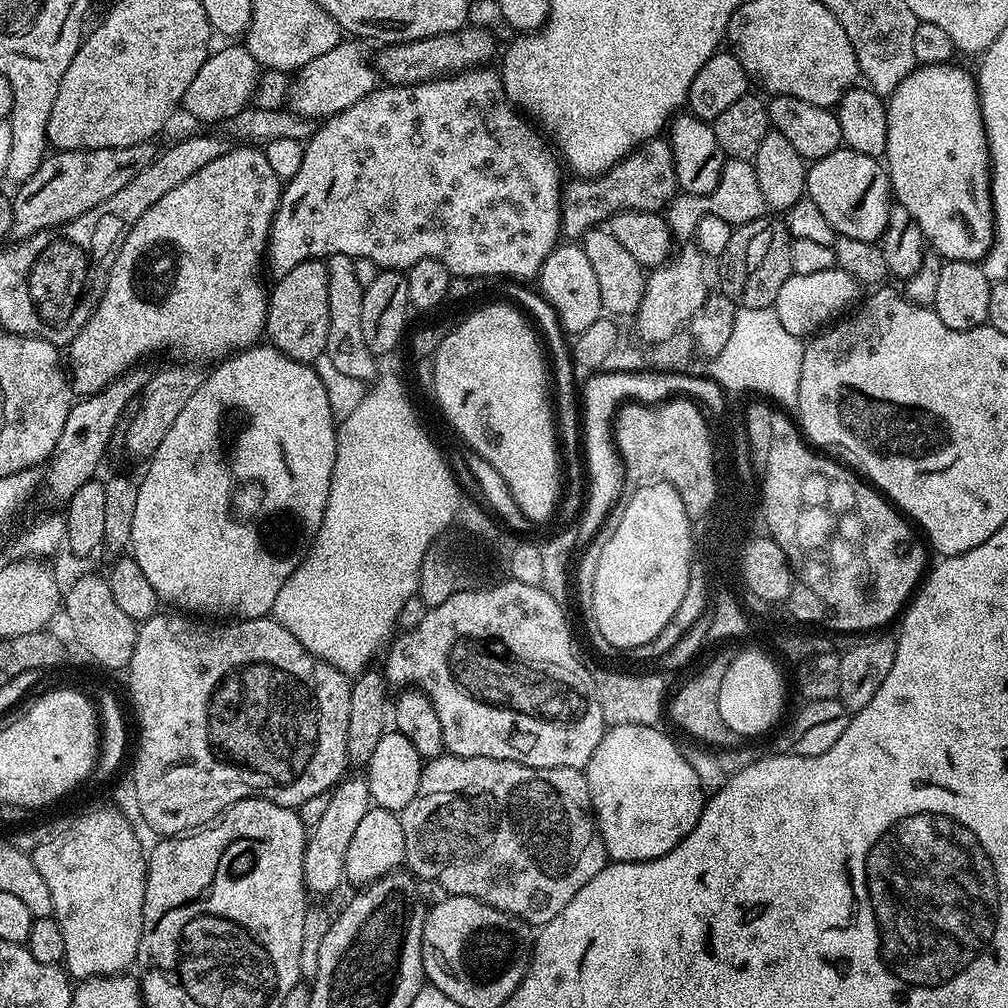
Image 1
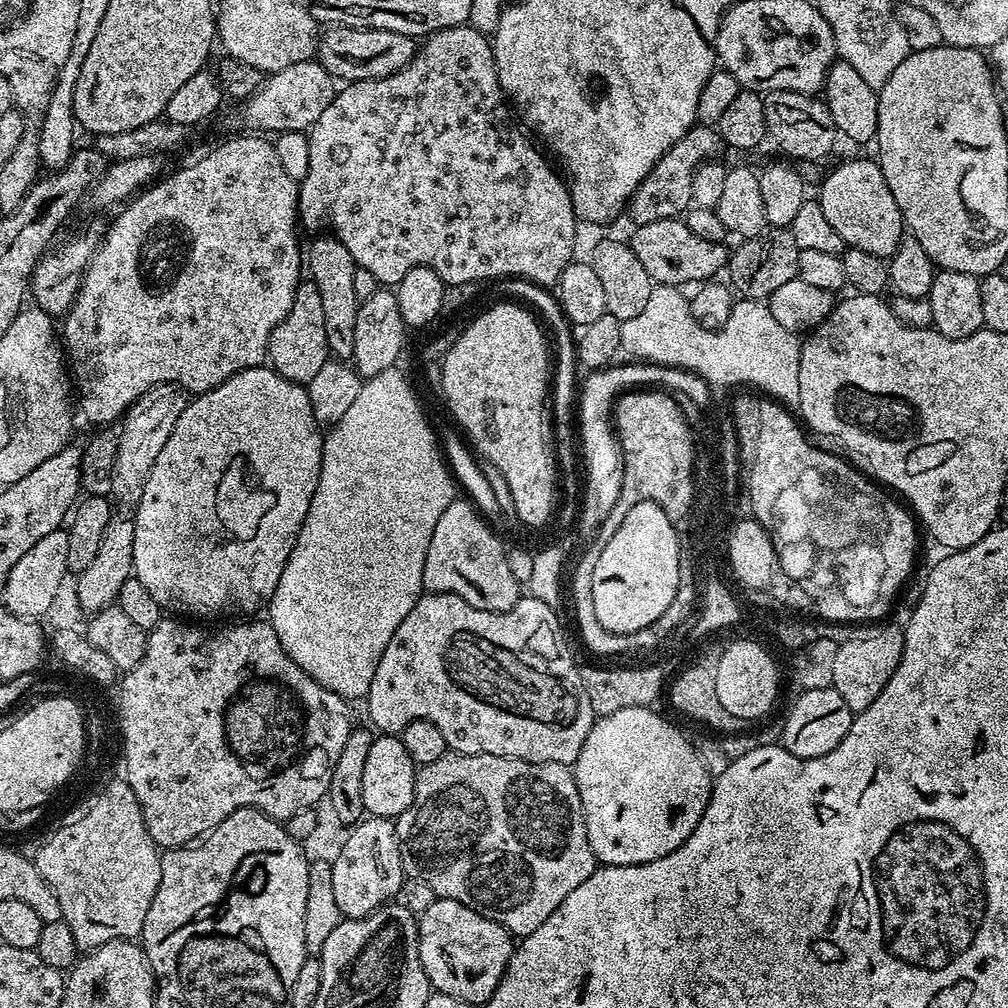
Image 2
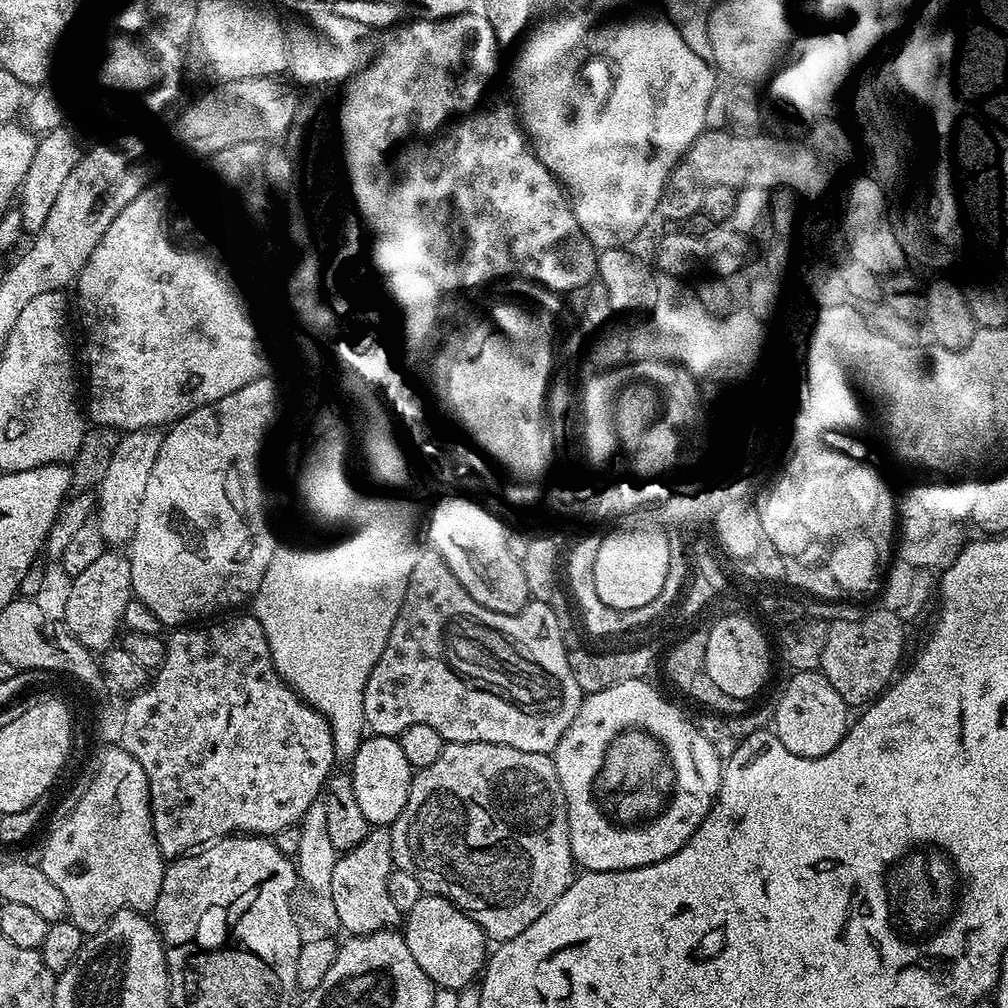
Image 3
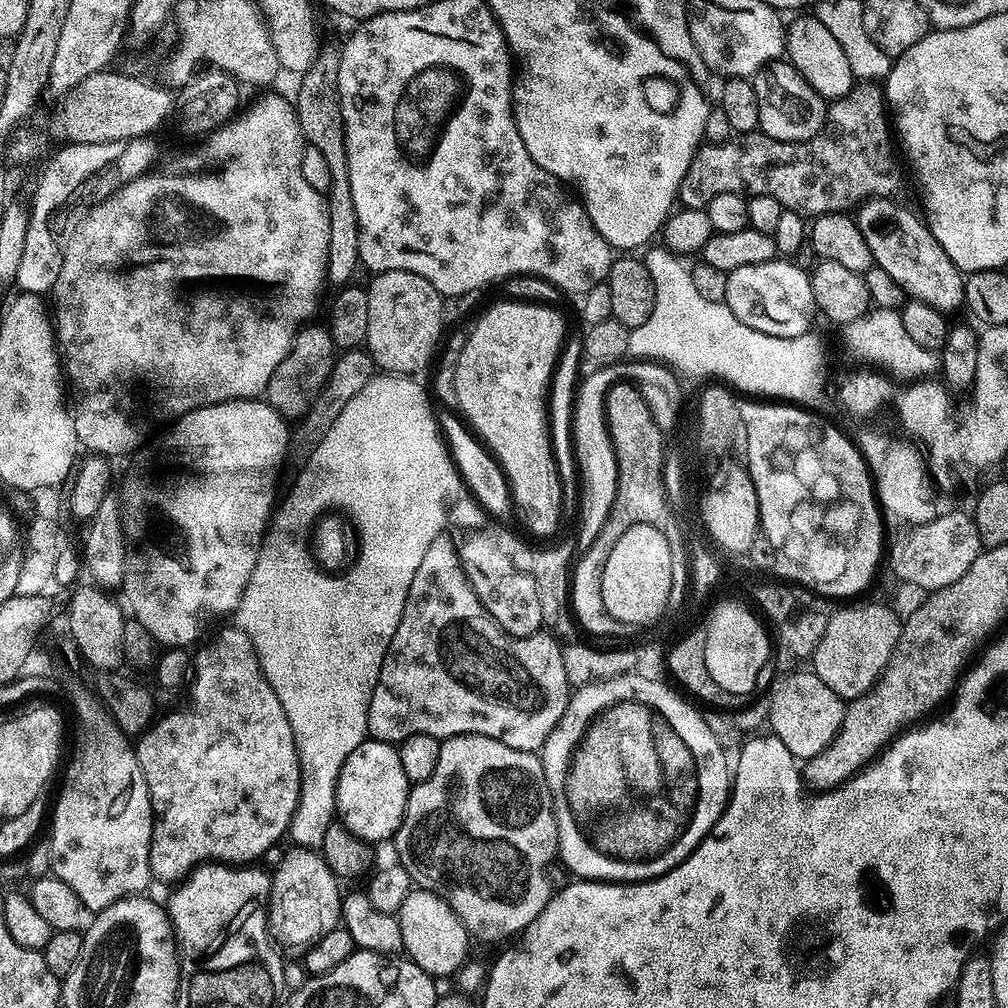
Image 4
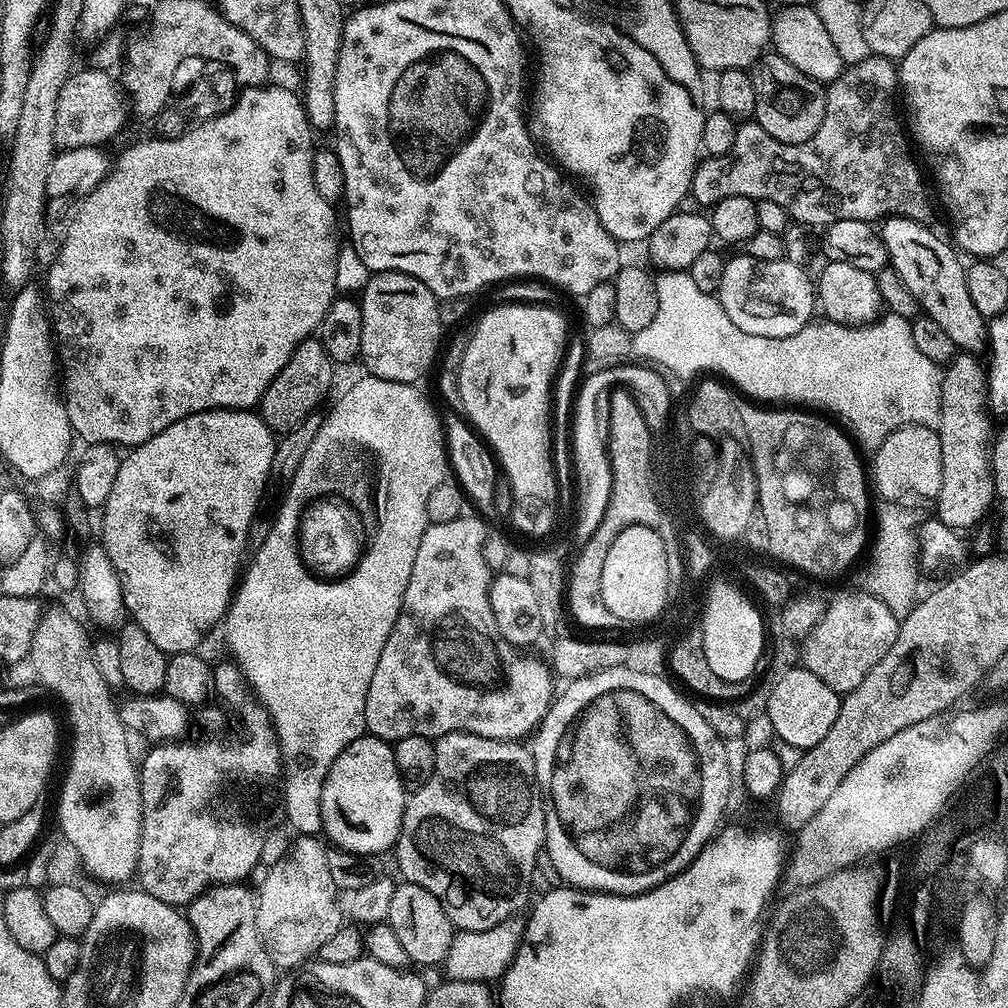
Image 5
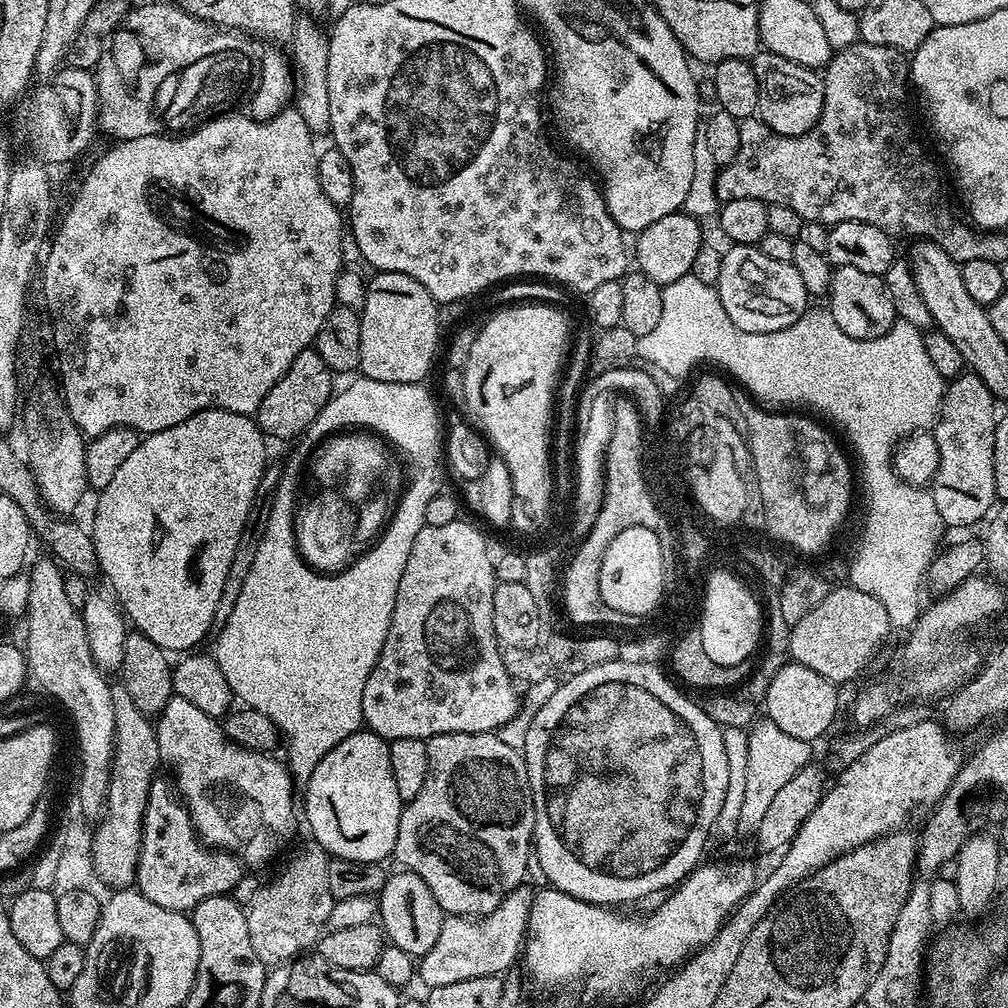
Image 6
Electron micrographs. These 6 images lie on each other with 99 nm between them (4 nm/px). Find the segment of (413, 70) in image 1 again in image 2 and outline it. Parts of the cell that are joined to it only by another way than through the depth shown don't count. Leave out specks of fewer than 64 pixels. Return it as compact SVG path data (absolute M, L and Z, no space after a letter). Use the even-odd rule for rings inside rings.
M332 26L328 33L323 33L318 44L318 59L324 69L337 81L377 80L386 78L398 70L402 70L416 56L417 41L406 34L394 34L394 30L374 30L373 28L349 28Z

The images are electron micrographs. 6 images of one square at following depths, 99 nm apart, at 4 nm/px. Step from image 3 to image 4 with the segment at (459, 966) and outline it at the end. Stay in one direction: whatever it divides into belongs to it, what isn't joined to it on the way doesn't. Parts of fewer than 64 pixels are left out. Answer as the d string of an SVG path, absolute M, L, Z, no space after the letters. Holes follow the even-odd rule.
M416 888L410 894L406 894L406 902L402 902L398 919L404 944L403 951L407 959L415 962L422 971L433 978L455 977L470 956L470 937L452 907L441 896L436 896L425 888Z

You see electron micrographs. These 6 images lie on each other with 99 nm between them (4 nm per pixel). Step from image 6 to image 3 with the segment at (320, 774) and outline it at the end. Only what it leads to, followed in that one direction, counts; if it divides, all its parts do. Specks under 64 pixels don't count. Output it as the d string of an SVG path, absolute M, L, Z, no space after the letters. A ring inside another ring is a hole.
M369 735L361 740L359 750L350 761L350 775L354 798L358 798L358 807L369 825L390 826L400 817L408 801L414 770L406 762L397 737Z

